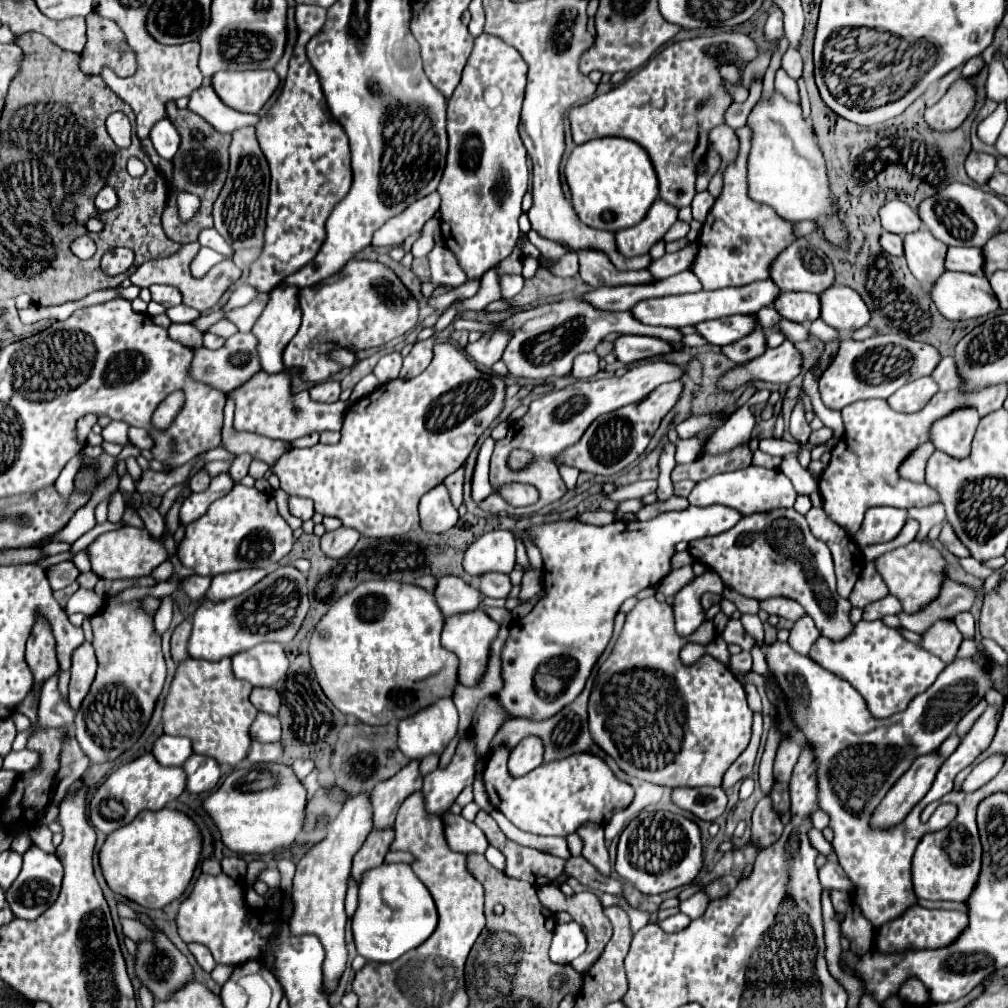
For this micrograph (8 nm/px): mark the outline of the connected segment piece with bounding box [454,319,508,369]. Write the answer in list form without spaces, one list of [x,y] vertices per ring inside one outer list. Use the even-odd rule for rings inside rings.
[[[459,319],[454,323],[454,328],[460,330],[460,328],[468,328],[474,331],[484,331],[484,337],[478,339],[476,343],[468,343],[466,345],[466,355],[476,361],[476,365],[480,365],[482,369],[490,369],[500,357],[502,357],[502,351],[508,343],[508,333],[504,331],[496,331],[496,325],[482,325],[477,321],[470,321]]]

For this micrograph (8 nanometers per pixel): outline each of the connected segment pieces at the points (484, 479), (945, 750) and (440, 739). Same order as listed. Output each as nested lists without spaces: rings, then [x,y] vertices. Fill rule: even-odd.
[[[488,437],[488,439],[484,439],[484,443],[478,451],[478,459],[476,459],[474,475],[472,475],[472,499],[476,503],[486,499],[490,493],[494,493],[494,487],[488,481],[488,463],[490,463],[492,449],[494,449],[494,439]]]
[[[954,733],[954,735],[950,735],[950,737],[948,737],[948,739],[946,739],[946,741],[940,745],[938,755],[946,759],[946,757],[948,757],[948,755],[950,755],[950,753],[952,753],[956,747],[958,747],[958,743],[960,743],[960,737],[958,737],[956,733]]]
[[[440,699],[424,711],[418,711],[414,717],[400,721],[398,747],[414,761],[428,755],[440,755],[456,737],[456,727],[458,713],[452,699]]]

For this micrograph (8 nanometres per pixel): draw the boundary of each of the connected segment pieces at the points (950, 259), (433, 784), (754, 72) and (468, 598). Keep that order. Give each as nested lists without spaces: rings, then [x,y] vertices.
[[[950,247],[946,255],[948,271],[984,273],[984,249],[982,247]]]
[[[468,733],[468,735],[470,737],[460,741],[460,745],[446,769],[436,769],[424,777],[422,793],[426,797],[426,807],[428,807],[428,811],[432,811],[436,815],[442,815],[446,809],[450,809],[450,805],[454,803],[458,793],[464,787],[472,785],[472,781],[474,781],[476,753],[474,753],[472,733]]]
[[[761,51],[760,55],[748,63],[743,72],[743,85],[750,89],[754,81],[762,81],[770,64],[771,55],[769,51]]]
[[[454,575],[440,577],[434,595],[436,595],[438,607],[442,609],[442,613],[446,617],[478,609],[482,603],[480,591],[476,587],[468,585],[464,579],[454,577]]]

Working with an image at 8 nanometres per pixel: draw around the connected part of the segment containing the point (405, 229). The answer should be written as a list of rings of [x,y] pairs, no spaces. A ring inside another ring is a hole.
[[[430,193],[424,199],[418,199],[408,209],[404,209],[400,215],[388,219],[373,235],[372,245],[385,247],[402,243],[406,237],[418,233],[422,225],[434,217],[434,213],[440,209],[440,195]]]

